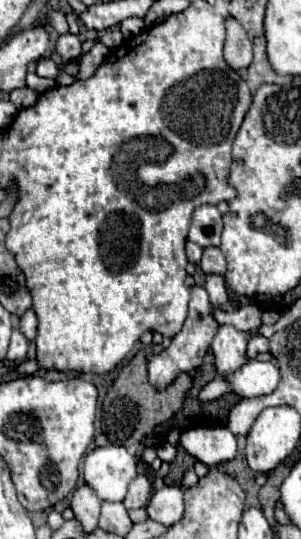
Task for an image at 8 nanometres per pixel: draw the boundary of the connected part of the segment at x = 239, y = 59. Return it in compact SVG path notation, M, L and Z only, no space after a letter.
M229 18L225 22L227 28L227 38L225 38L225 60L233 70L247 68L253 60L253 50L251 50L251 40L247 38L243 26L235 20Z

